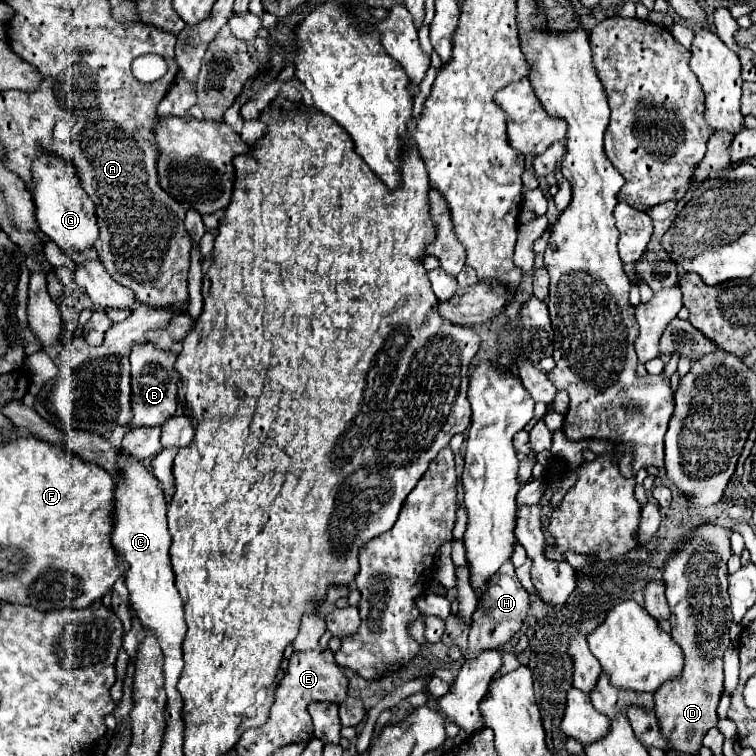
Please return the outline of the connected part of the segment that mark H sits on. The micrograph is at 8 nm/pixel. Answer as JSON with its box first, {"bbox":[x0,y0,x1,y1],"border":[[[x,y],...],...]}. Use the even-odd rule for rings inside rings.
{"bbox":[464,561,528,663],"border":[[[508,561],[502,565],[502,569],[490,579],[490,587],[484,593],[486,603],[484,611],[476,611],[474,613],[474,623],[470,627],[470,637],[468,637],[468,651],[464,653],[464,663],[476,659],[482,651],[490,651],[490,649],[500,649],[504,643],[508,643],[522,627],[526,615],[528,615],[528,593],[526,589],[520,585],[520,581],[514,575],[514,565]]]}

